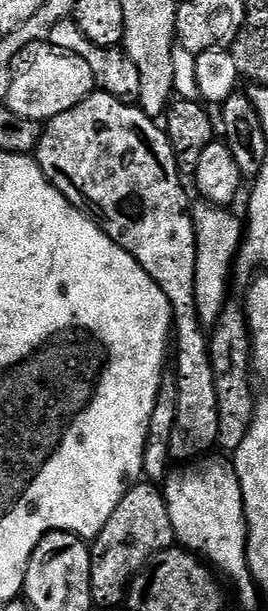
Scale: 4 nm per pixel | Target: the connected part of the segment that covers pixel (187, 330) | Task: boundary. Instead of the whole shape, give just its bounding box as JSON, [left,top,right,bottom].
[34,91,218,463]

